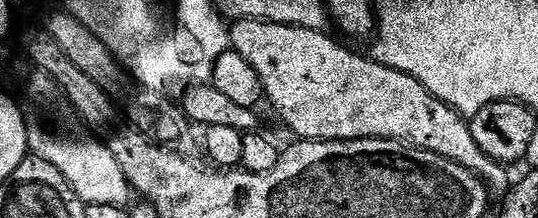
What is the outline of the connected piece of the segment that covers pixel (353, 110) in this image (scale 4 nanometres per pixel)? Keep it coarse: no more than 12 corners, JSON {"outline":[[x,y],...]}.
{"outline":[[243,18],[232,52],[302,141],[378,137],[494,194],[469,121],[328,32]]}

